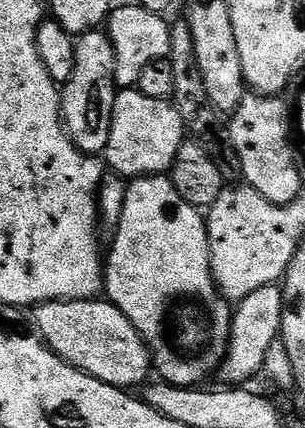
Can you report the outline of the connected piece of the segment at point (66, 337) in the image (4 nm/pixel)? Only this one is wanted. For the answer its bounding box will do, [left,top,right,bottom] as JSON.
[33,299,153,391]

